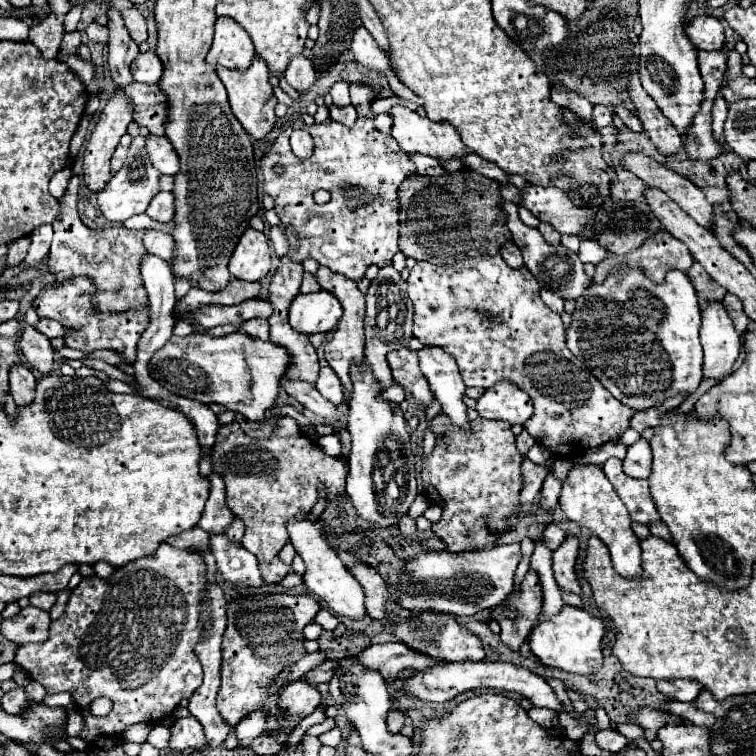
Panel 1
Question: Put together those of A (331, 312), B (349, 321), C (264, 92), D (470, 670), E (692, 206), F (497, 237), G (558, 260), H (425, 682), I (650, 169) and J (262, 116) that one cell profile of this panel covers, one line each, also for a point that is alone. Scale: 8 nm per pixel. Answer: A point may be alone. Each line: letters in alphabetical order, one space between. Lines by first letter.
A
B
C J
D H
E I
F
G

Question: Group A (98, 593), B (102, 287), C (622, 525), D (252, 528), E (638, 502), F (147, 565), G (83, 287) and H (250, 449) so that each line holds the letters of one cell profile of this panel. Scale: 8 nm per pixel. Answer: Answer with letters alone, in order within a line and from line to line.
A F
B
C
D H
E
G

